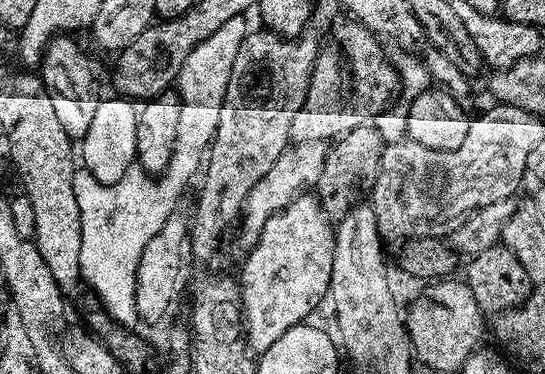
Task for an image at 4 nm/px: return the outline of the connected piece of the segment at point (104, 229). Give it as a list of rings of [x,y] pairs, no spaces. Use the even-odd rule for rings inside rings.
[[[244,16],[230,18],[230,22],[218,26],[210,38],[190,50],[190,58],[186,58],[178,81],[182,110],[178,117],[178,138],[164,172],[153,178],[143,168],[133,166],[116,184],[99,184],[87,170],[77,170],[74,174],[74,198],[78,198],[82,218],[80,275],[83,283],[89,284],[104,303],[101,304],[103,311],[121,326],[132,326],[138,320],[136,271],[146,242],[150,242],[150,238],[162,230],[162,222],[177,211],[180,195],[187,190],[192,175],[201,171],[202,161],[212,146],[222,102],[226,98],[226,86],[230,82],[230,70],[234,66],[234,54],[238,54],[238,46],[242,46],[246,34],[244,22]]]

